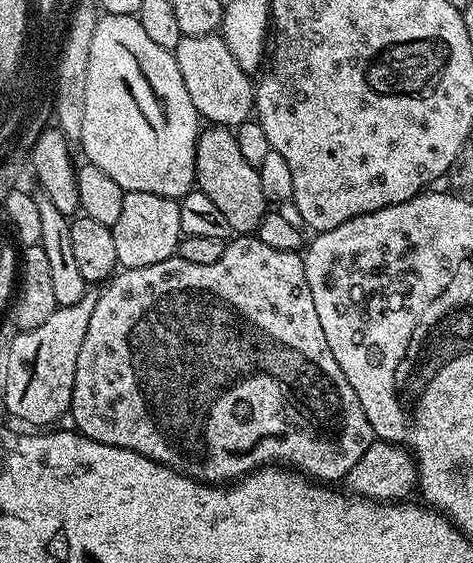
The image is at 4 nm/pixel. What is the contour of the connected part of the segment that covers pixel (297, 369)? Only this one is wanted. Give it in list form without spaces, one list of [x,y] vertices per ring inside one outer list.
[[[241,234],[230,239],[219,262],[211,262],[211,266],[199,266],[199,262],[187,262],[175,255],[170,260],[155,262],[155,266],[118,271],[111,282],[97,292],[95,310],[91,310],[91,322],[87,322],[83,346],[79,346],[72,416],[72,427],[95,442],[135,450],[171,470],[190,476],[192,480],[214,486],[236,482],[258,468],[289,465],[317,482],[341,482],[351,466],[367,454],[375,439],[371,422],[367,422],[367,414],[363,414],[363,406],[359,406],[359,398],[355,398],[355,390],[351,390],[351,382],[347,382],[343,370],[339,370],[339,362],[335,362],[335,354],[331,354],[331,346],[327,346],[327,337],[323,335],[315,301],[311,298],[311,286],[307,286],[304,259],[295,252],[271,250],[271,246],[266,246],[256,234]]]

